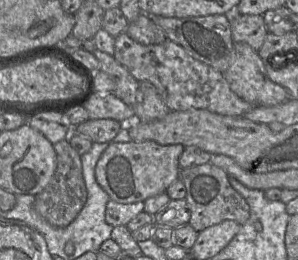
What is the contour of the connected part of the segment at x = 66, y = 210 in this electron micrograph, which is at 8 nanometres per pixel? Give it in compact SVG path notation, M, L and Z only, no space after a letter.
M67 139L53 144L56 153L56 170L48 185L35 196L35 212L55 228L68 226L80 213L87 201L81 155L70 145Z

